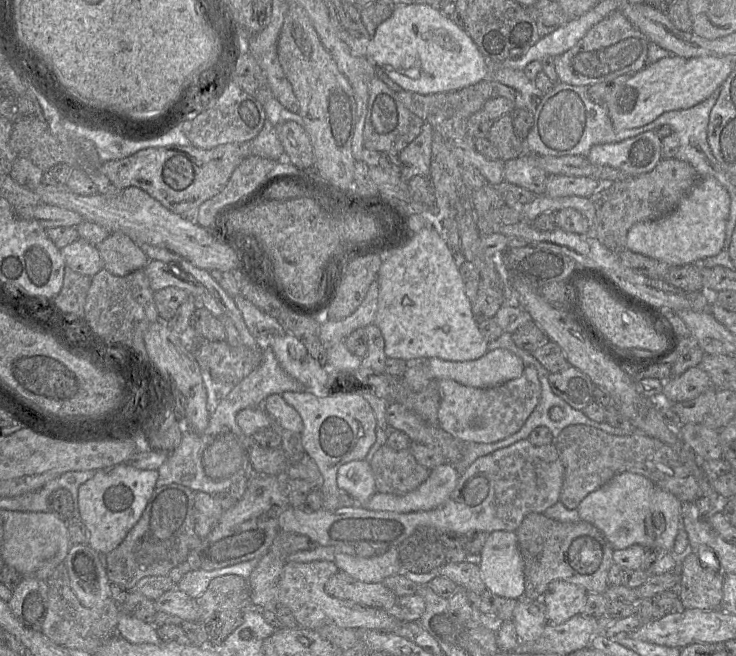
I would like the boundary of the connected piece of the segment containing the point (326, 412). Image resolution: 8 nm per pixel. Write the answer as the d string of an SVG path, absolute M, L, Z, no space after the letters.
M335 391L325 397L310 392L282 393L283 399L295 408L303 421L301 442L306 453L317 464L323 477L321 491L325 510L336 510L339 506L341 489L337 485L337 472L341 465L363 460L376 440L377 421L370 404L358 393Z

